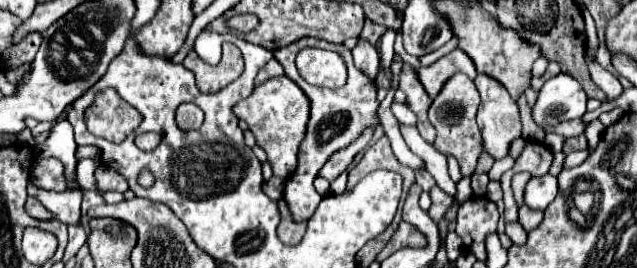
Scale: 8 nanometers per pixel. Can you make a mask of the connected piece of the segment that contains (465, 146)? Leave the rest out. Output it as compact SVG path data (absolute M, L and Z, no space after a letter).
M452 74L450 80L446 80L442 92L432 100L432 106L428 110L428 120L436 128L436 140L432 146L444 156L454 156L458 160L462 176L474 174L476 160L482 152L482 136L476 126L478 106L480 106L480 94L474 82L466 74Z

